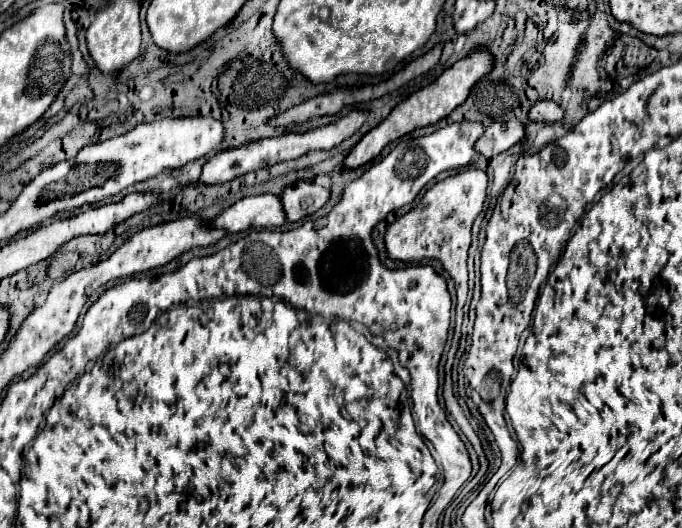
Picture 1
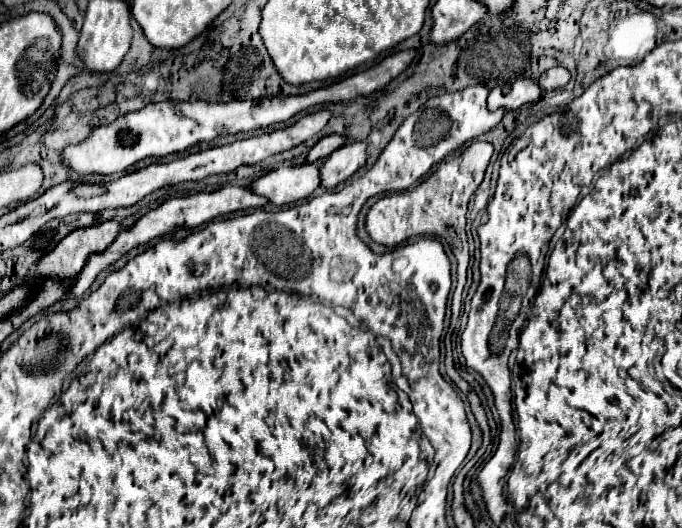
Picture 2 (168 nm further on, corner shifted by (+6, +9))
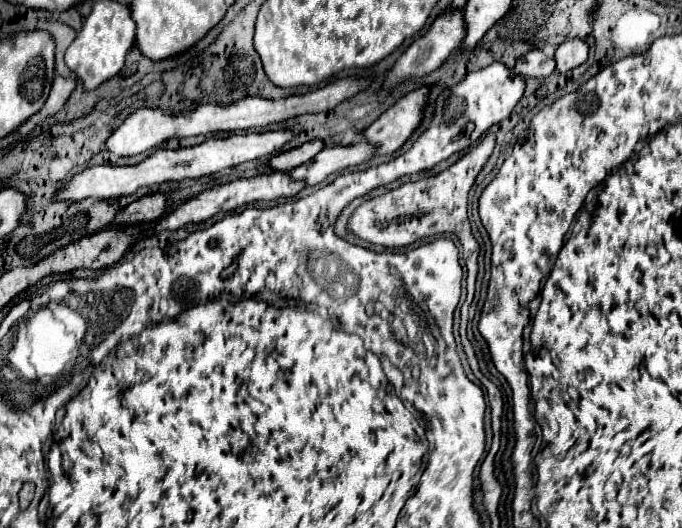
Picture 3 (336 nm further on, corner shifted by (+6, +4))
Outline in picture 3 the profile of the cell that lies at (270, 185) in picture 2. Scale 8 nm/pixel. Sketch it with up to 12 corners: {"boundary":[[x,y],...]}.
{"boundary":[[326,147],[310,163],[292,169],[304,187],[324,183],[370,159],[374,147]]}

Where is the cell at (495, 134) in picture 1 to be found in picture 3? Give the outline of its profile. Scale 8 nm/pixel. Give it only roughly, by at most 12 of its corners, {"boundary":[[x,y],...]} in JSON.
{"boundary":[[532,49],[518,59],[512,75],[546,79],[554,73],[554,57]]}

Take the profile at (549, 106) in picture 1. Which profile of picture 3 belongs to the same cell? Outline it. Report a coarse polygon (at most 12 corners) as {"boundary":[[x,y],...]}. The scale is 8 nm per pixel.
{"boundary":[[580,39],[556,49],[556,71],[568,75],[588,59]]}

